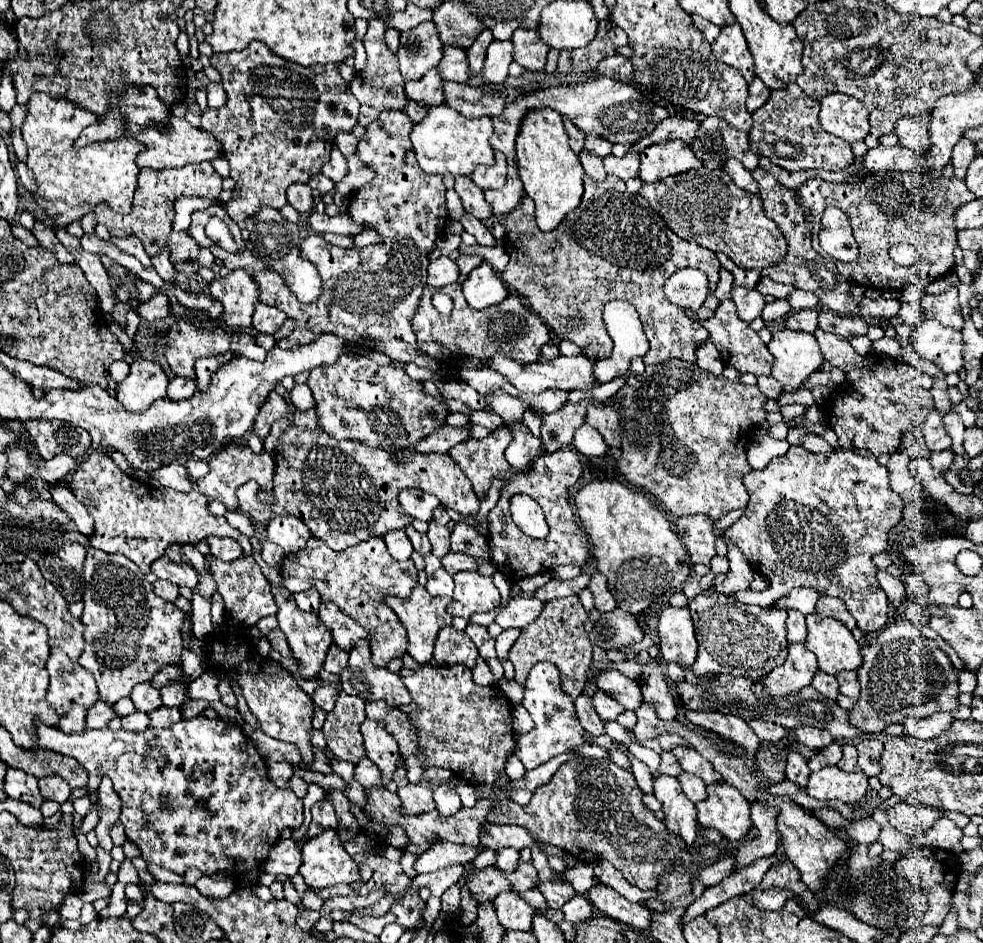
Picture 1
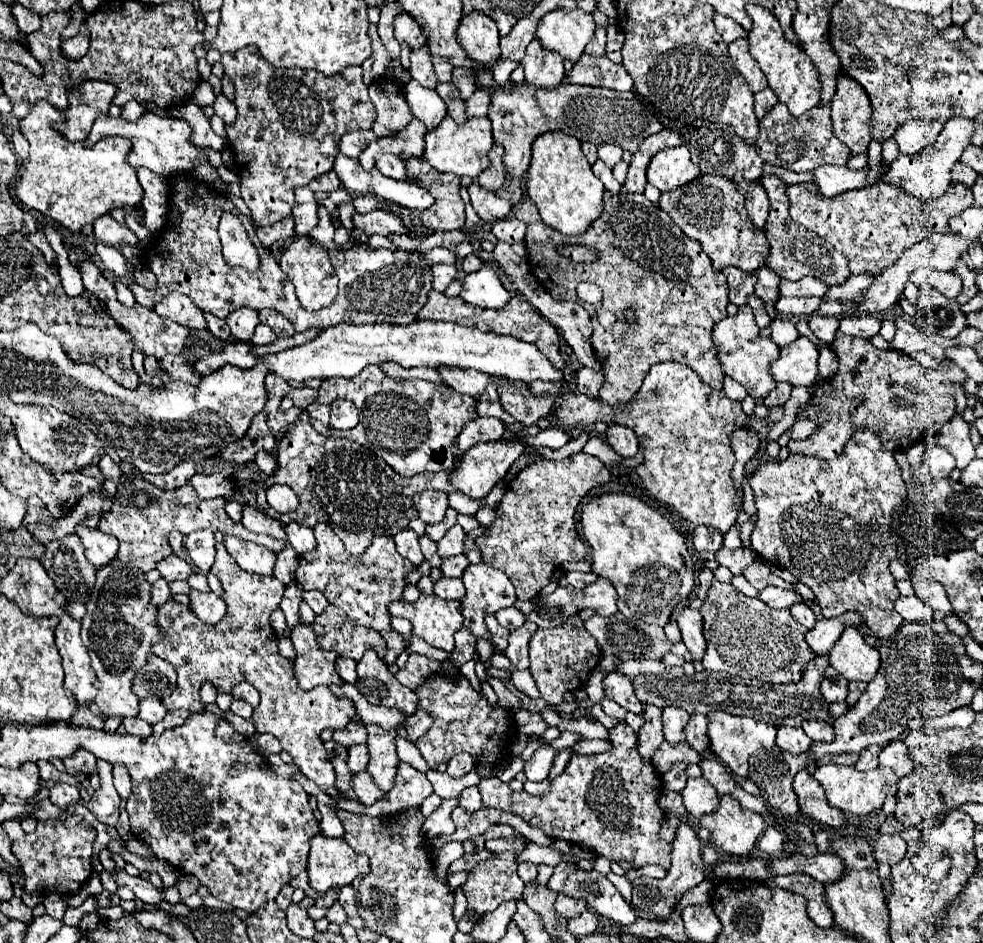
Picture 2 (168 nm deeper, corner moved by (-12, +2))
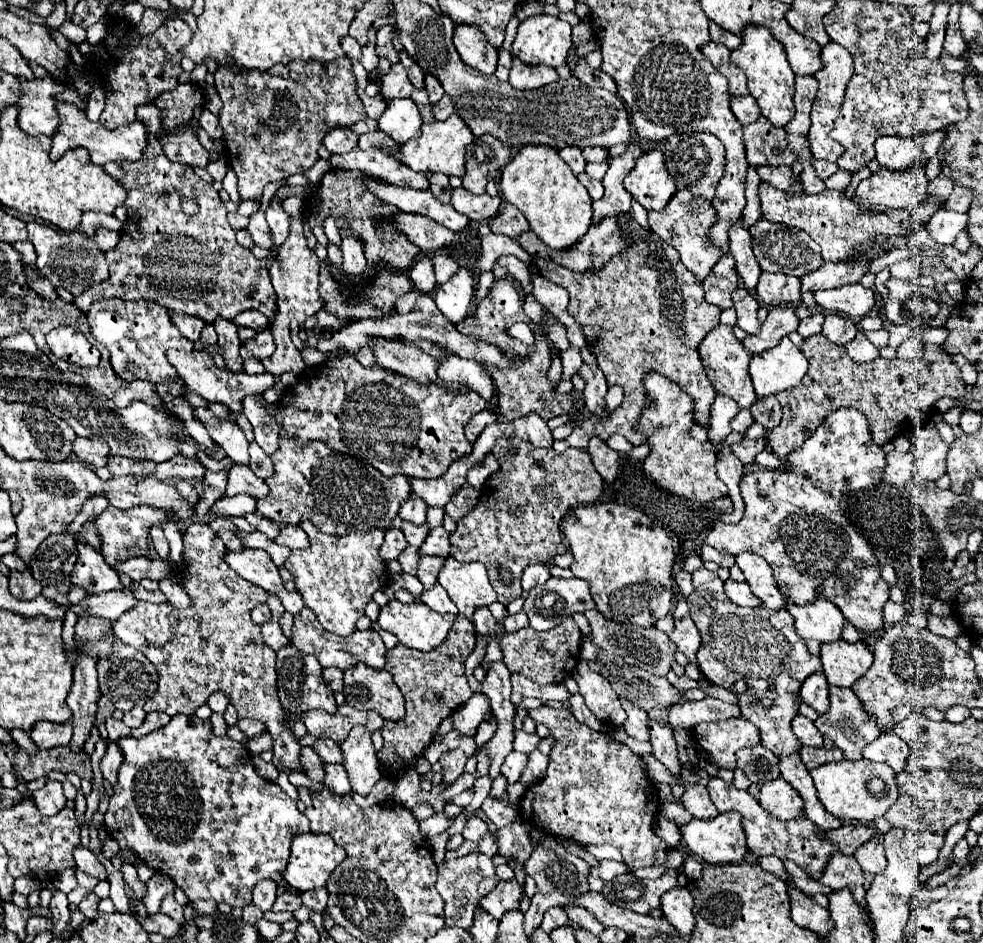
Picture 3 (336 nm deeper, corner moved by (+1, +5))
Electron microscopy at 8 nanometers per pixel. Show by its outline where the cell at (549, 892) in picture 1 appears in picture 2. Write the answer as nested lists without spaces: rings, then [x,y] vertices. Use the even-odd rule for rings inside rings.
[[[559,895],[559,897],[557,897],[557,903],[555,903],[555,909],[557,909],[557,913],[559,913],[561,917],[565,917],[565,919],[569,921],[569,919],[573,919],[573,917],[579,917],[579,915],[587,909],[587,905],[585,905],[585,901],[581,901],[581,899],[571,899],[571,897]]]

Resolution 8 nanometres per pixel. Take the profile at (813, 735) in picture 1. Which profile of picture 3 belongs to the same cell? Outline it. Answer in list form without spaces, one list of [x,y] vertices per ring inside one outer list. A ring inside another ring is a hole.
[[[798,714],[792,720],[792,730],[794,730],[794,734],[796,734],[796,738],[800,740],[802,746],[814,746],[814,748],[822,746],[822,734],[818,732],[814,720]]]

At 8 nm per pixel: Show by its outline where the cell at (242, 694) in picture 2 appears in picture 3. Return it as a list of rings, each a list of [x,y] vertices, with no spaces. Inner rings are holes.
[[[216,692],[208,698],[208,706],[212,708],[212,712],[218,712],[218,714],[222,714],[228,704],[230,704],[230,696],[224,692]]]

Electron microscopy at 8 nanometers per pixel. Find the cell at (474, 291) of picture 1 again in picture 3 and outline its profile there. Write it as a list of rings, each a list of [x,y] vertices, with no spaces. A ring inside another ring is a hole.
[[[460,268],[448,282],[436,286],[436,306],[450,320],[460,322],[468,316],[476,294],[476,278],[468,268]]]

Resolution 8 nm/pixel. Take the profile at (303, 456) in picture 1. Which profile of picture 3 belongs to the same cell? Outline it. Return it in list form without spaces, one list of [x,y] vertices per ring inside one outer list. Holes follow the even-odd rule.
[[[284,436],[272,458],[274,474],[264,480],[270,492],[266,498],[256,498],[256,512],[278,526],[300,524],[300,520],[306,518],[330,536],[370,532],[374,528],[388,530],[394,516],[398,516],[404,498],[412,492],[408,476],[386,478],[370,464],[336,452],[322,440],[304,442]]]

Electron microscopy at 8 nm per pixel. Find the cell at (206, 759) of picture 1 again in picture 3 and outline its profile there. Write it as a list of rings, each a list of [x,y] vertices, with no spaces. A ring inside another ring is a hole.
[[[176,714],[168,726],[162,726],[160,730],[154,730],[152,734],[144,736],[144,738],[132,738],[132,736],[124,736],[116,742],[124,754],[124,762],[118,770],[118,784],[114,786],[114,796],[110,798],[110,806],[106,812],[106,830],[110,832],[112,838],[118,840],[120,848],[130,848],[134,850],[150,868],[168,874],[178,888],[182,888],[188,896],[190,902],[198,900],[198,898],[212,898],[216,902],[226,902],[234,908],[244,908],[248,904],[252,904],[252,890],[256,886],[256,882],[264,880],[264,878],[272,878],[272,874],[282,874],[288,866],[288,854],[290,854],[290,842],[296,834],[304,834],[310,832],[310,822],[308,818],[296,808],[296,802],[274,782],[266,782],[264,778],[258,776],[258,772],[254,770],[252,764],[252,756],[246,750],[244,744],[234,742],[228,736],[216,736],[212,730],[212,722],[210,720],[200,720],[198,716],[184,716],[184,714]]]

